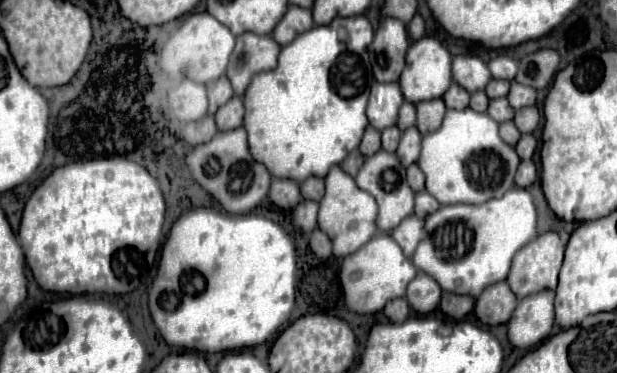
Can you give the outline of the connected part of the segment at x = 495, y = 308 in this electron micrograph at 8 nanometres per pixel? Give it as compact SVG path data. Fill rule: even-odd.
M497 282L493 286L487 286L481 296L475 302L475 316L485 326L497 326L507 324L513 310L517 306L515 294L509 290L507 282Z

